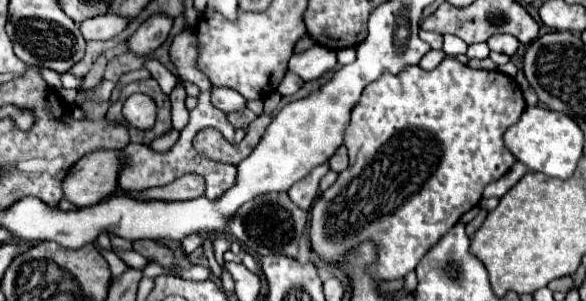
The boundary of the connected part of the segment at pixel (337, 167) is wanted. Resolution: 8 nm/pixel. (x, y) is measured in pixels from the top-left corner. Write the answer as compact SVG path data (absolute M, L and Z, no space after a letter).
M339 147L339 149L337 149L337 153L329 159L329 167L331 167L331 171L335 171L335 173L341 173L341 171L347 167L347 149L345 149L345 147Z

